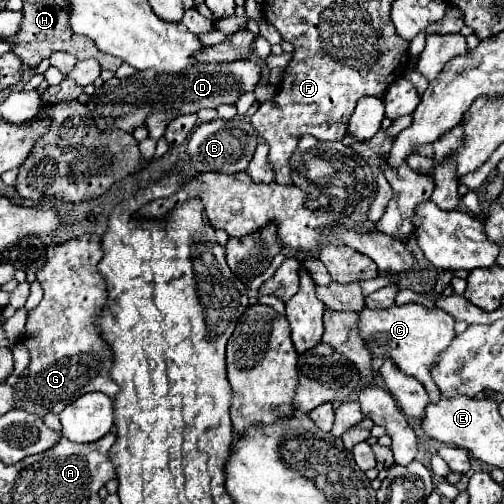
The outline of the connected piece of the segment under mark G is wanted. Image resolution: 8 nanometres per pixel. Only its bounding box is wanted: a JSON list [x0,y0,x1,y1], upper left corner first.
[12,234,118,418]

